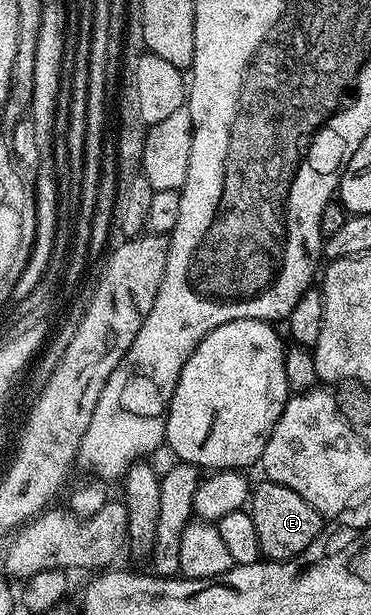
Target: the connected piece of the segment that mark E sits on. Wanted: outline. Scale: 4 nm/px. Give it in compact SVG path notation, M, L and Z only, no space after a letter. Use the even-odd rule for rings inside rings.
M269 479L263 483L253 487L250 497L250 511L254 518L254 530L258 530L261 553L272 562L287 562L296 556L303 556L306 549L320 539L322 518L318 510L314 510L306 498L298 498L298 494L286 486Z

